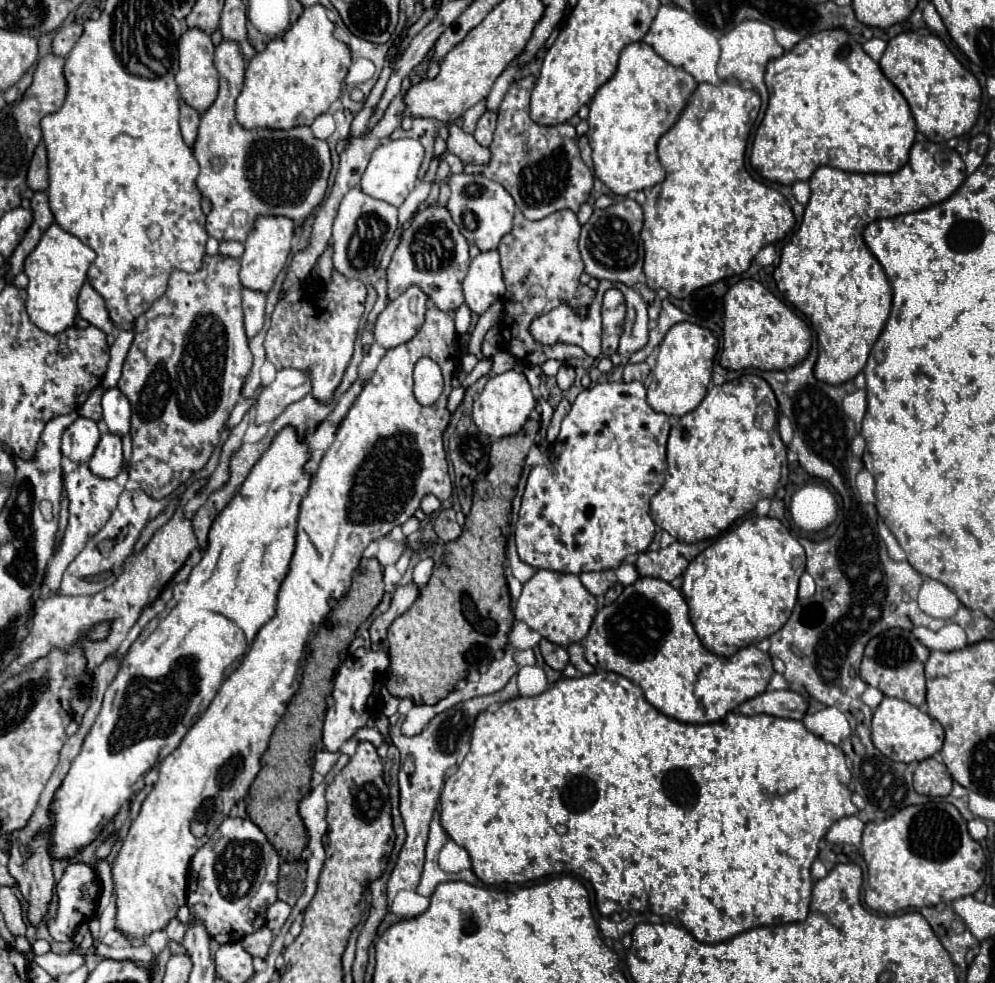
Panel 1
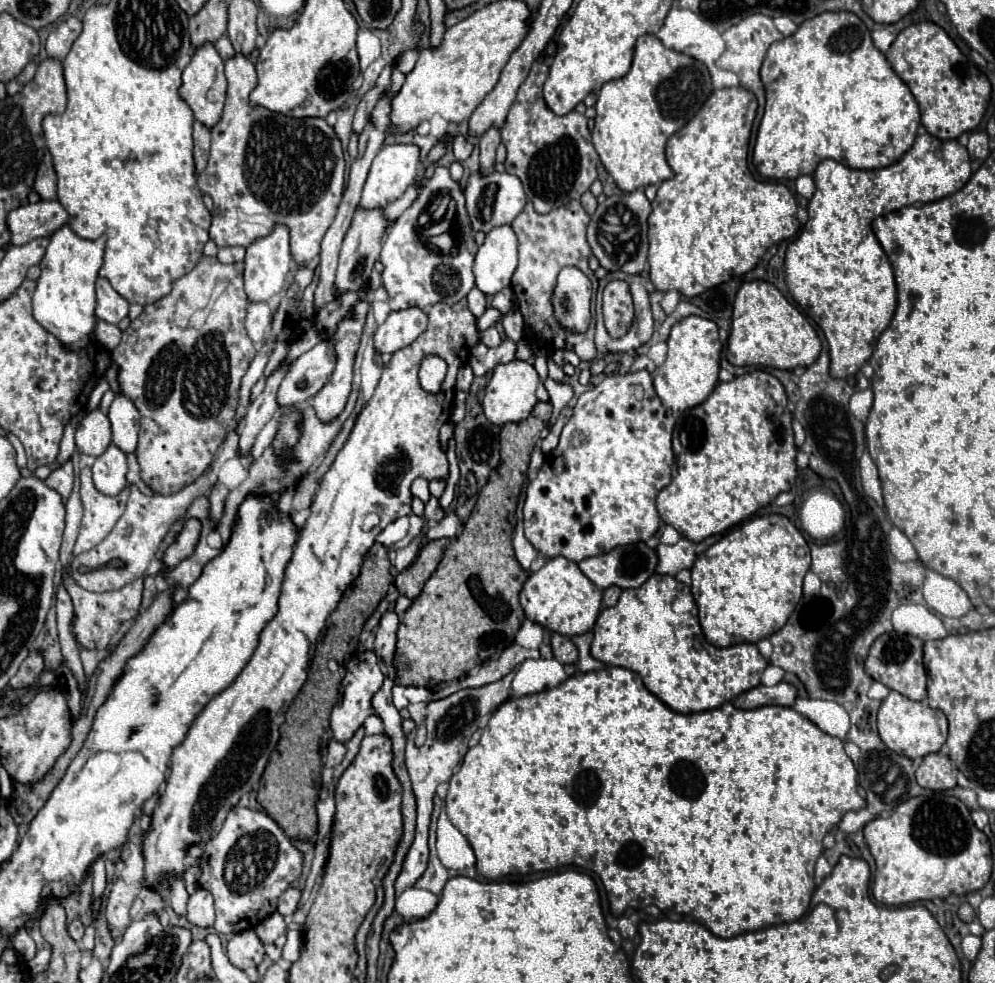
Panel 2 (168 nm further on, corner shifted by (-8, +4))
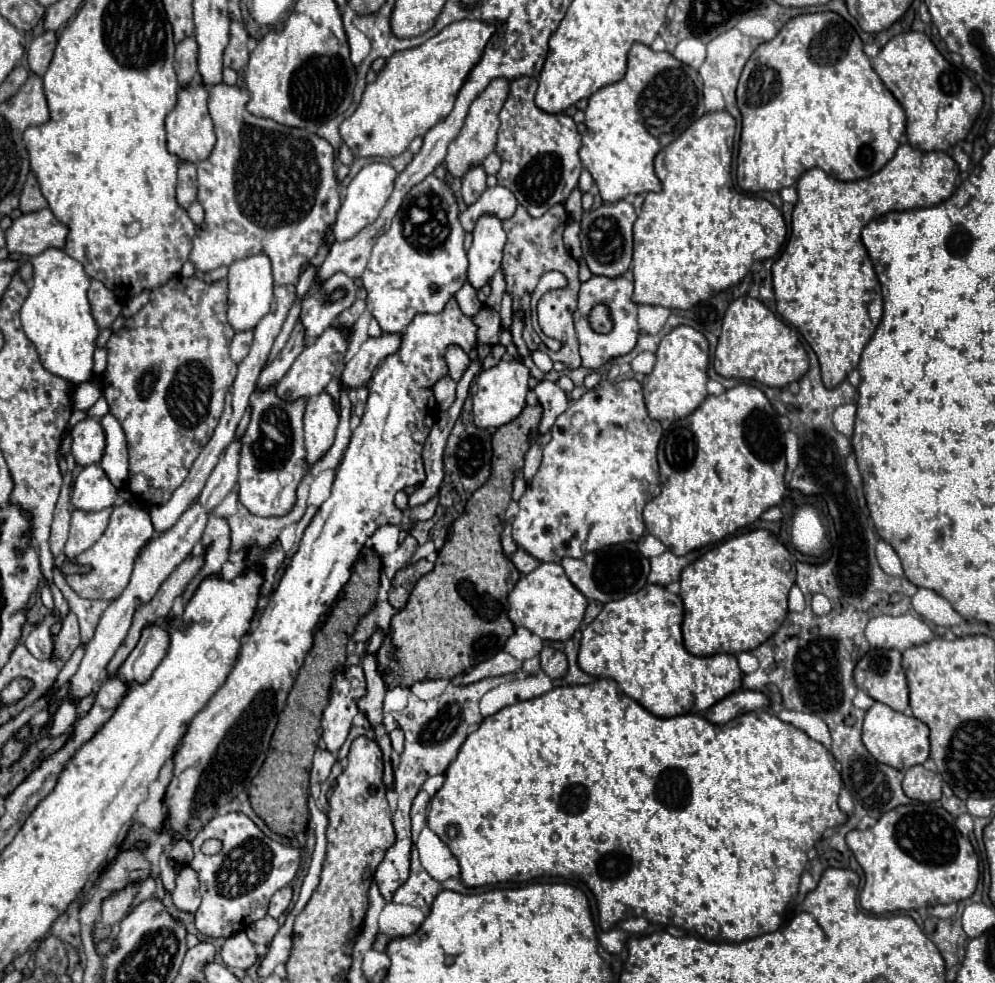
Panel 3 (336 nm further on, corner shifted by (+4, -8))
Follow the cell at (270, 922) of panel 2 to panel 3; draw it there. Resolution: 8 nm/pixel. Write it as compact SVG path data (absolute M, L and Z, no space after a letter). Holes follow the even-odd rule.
M266 915L262 919L258 919L258 923L252 923L246 929L246 935L250 937L252 943L262 943L262 945L270 945L270 941L274 939L274 935L278 933L278 923L274 917Z

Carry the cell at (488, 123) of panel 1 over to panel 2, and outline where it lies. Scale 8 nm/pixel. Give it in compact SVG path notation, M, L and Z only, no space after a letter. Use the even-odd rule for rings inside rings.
M490 127L482 137L480 137L480 171L482 173L492 173L494 171L494 155L496 147L500 145L500 129Z

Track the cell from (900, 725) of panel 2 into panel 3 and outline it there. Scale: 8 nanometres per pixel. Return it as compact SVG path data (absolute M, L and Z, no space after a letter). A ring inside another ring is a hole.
M874 703L866 711L864 727L862 727L862 741L864 741L866 749L870 751L870 755L876 761L890 765L898 771L906 771L912 765L920 765L928 759L928 751L930 751L928 735L930 735L930 729L922 721L918 721L912 715L898 713L884 703Z

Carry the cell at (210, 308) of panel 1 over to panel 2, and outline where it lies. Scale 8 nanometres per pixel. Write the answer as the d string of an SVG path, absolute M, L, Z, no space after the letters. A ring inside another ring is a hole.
M202 257L190 273L174 281L166 297L144 307L142 315L130 323L126 333L122 333L120 345L112 351L112 359L120 367L120 391L124 381L124 395L140 411L136 457L140 463L140 477L154 493L172 495L194 483L212 463L236 417L238 387L242 375L246 375L246 367L250 367L250 359L256 355L254 343L244 329L248 295L244 291L242 273L244 263L224 265L218 263L216 257ZM198 311L208 311L208 321L202 327L192 325L192 317Z

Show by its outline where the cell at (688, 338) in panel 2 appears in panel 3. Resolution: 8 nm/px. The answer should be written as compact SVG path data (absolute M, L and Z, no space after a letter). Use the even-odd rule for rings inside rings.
M678 325L672 329L662 341L656 351L656 365L654 371L644 377L642 389L644 389L644 401L646 409L652 419L658 421L678 421L688 417L692 411L698 409L698 405L706 399L706 381L708 381L708 341L706 337L688 327Z

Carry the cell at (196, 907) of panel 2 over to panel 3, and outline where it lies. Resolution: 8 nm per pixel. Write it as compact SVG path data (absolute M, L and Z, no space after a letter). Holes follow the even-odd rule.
M182 865L176 875L176 887L172 891L172 899L178 909L194 913L200 905L200 883L198 875L190 865Z

